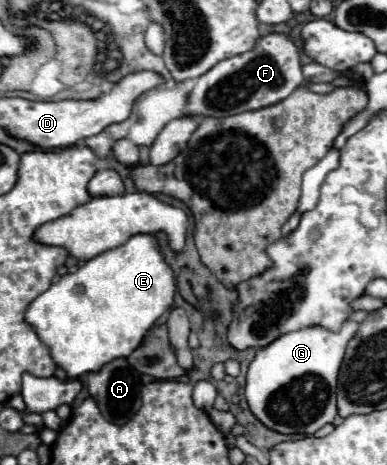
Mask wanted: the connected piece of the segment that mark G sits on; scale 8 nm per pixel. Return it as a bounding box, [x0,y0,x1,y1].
[246,320,358,434]

